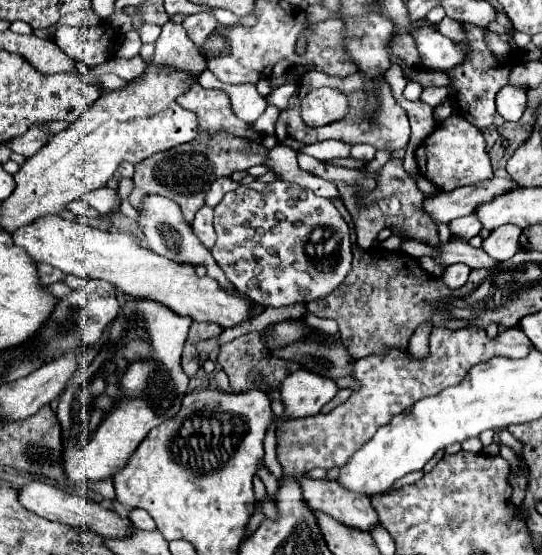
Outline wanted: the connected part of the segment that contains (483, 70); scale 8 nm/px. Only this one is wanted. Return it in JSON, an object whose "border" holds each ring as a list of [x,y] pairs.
{"border":[[[461,23],[463,25],[463,31],[465,31],[465,39],[459,41],[459,43],[469,43],[469,55],[465,55],[465,63],[445,71],[451,79],[449,87],[451,87],[451,93],[453,95],[453,103],[457,107],[457,111],[469,119],[473,125],[477,127],[489,127],[489,125],[497,125],[501,127],[505,123],[505,119],[497,113],[495,109],[495,97],[497,93],[509,85],[509,73],[511,73],[511,67],[519,61],[519,57],[523,55],[521,49],[515,49],[509,57],[505,59],[497,59],[491,49],[487,47],[487,41],[485,41],[485,31],[487,29],[481,29],[473,23]]]}

